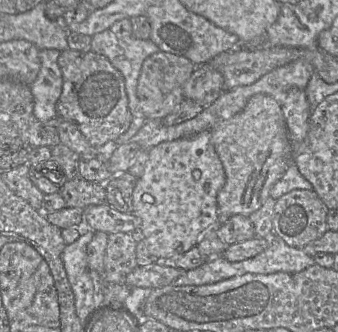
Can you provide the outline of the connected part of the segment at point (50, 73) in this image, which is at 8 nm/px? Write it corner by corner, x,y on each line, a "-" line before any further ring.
56,49
40,50
40,71
30,86
34,97
34,115
43,124
57,117
56,105
63,87
62,72
58,64
60,53

